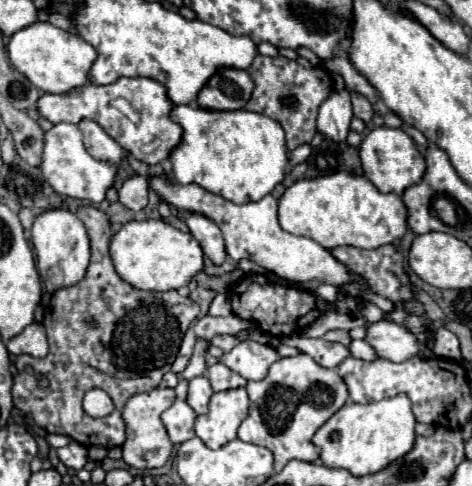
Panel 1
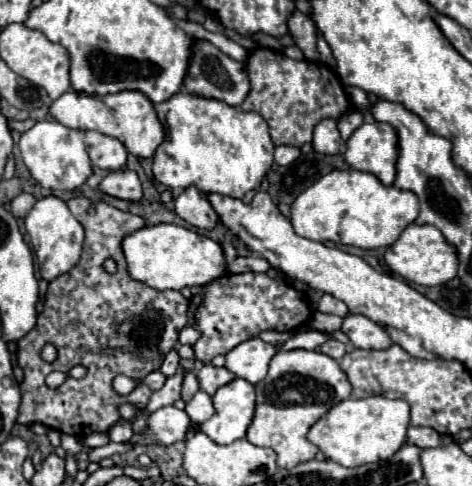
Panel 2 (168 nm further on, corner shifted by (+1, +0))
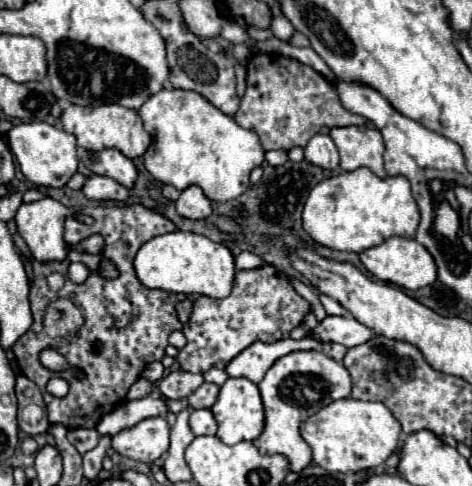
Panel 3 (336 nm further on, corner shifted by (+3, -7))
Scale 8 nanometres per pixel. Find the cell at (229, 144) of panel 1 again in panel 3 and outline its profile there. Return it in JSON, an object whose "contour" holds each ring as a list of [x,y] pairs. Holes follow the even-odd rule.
{"contour":[[[161,89],[157,95],[151,95],[137,113],[139,115],[143,113],[145,131],[149,131],[153,137],[149,149],[143,155],[145,169],[161,183],[169,183],[179,191],[183,191],[189,185],[199,185],[211,201],[237,199],[249,187],[251,169],[259,167],[265,159],[265,151],[253,131],[237,125],[233,117],[221,113],[217,107],[213,107],[205,97],[197,95],[195,91]]]}

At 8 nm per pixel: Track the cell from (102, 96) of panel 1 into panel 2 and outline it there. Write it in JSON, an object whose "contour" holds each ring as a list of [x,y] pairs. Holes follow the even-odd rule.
{"contour":[[[123,90],[117,94],[85,94],[85,92],[65,92],[59,100],[53,100],[49,106],[49,114],[67,128],[73,130],[97,130],[101,134],[113,136],[123,142],[127,152],[137,158],[151,158],[155,148],[163,144],[165,128],[155,116],[155,104],[143,94],[135,90]]]}

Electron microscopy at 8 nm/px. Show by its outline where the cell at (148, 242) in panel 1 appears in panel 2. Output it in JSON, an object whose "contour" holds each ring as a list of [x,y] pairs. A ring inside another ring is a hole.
{"contour":[[[175,224],[143,226],[123,238],[121,250],[127,262],[129,276],[155,290],[181,290],[185,286],[207,286],[225,272],[223,250],[217,242],[203,236],[201,232],[187,230]]]}

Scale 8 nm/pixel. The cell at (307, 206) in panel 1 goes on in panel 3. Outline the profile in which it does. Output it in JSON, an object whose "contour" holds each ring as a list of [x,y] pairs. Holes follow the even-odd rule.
{"contour":[[[367,167],[343,171],[337,177],[321,181],[307,197],[303,209],[303,229],[319,245],[359,253],[375,247],[389,237],[413,239],[419,225],[419,209],[411,195],[405,175],[379,179]]]}

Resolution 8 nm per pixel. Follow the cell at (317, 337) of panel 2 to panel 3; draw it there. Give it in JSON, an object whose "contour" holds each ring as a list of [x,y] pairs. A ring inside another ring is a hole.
{"contour":[[[303,337],[303,339],[297,339],[297,341],[295,339],[281,339],[281,341],[275,341],[275,343],[257,341],[253,345],[249,345],[245,351],[241,351],[233,361],[229,361],[225,371],[229,373],[229,377],[247,377],[253,383],[259,383],[265,377],[267,369],[279,357],[283,357],[291,351],[320,351],[322,349],[322,343],[309,337]]]}

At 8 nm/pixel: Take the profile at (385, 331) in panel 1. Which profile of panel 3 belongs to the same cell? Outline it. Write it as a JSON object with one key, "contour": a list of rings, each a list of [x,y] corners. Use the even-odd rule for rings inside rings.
{"contour":[[[327,315],[313,329],[313,339],[321,343],[341,343],[345,347],[357,347],[373,337],[371,329],[359,323],[355,317]]]}

